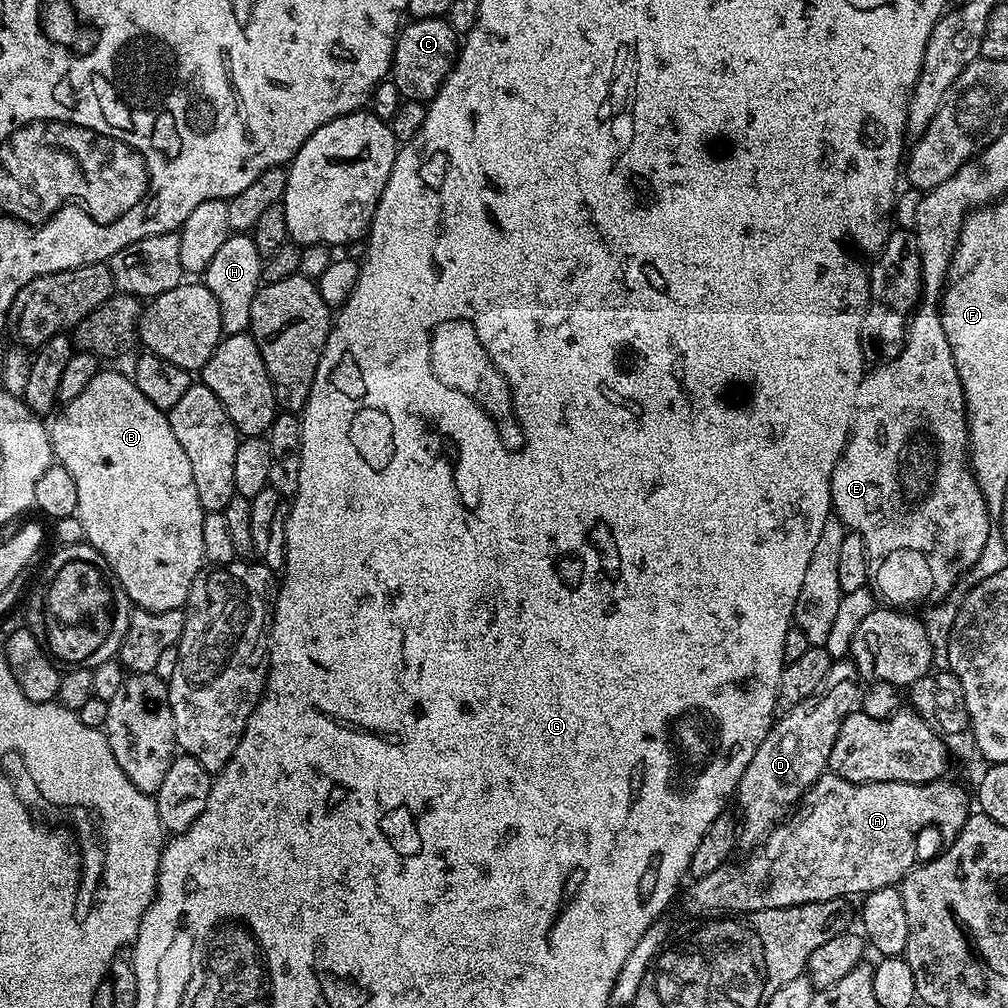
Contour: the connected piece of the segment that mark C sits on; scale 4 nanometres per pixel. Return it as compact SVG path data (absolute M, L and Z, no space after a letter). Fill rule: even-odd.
M439 16L409 19L401 27L392 48L390 79L398 86L403 99L430 102L438 94L444 79L452 73L457 51L458 33L448 25L447 19Z

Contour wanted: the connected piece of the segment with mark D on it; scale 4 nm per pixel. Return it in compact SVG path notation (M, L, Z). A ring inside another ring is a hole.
M848 658L833 659L822 686L810 698L791 705L785 711L788 713L773 723L758 750L754 750L754 758L750 758L750 766L746 766L734 793L734 800L740 803L738 840L743 847L745 844L752 850L763 845L777 824L804 799L810 786L829 771L830 750L834 750L843 720L861 707L861 695L862 677L856 665Z

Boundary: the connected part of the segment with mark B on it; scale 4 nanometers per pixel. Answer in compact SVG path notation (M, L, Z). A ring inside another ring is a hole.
M101 370L96 373L94 378L90 378L90 386L86 386L86 390L82 390L82 394L78 394L78 398L67 401L67 403L55 413L55 416L56 421L54 421L53 424L50 424L52 455L58 463L63 466L63 468L70 470L70 478L74 478L74 486L78 486L78 506L76 507L76 515L79 516L80 521L82 522L85 541L91 544L93 548L99 550L102 554L102 558L106 558L106 562L112 568L112 575L115 576L116 583L126 590L129 601L131 601L135 607L144 608L148 612L174 612L183 609L188 603L190 586L194 582L194 578L200 571L202 571L206 564L206 561L204 561L204 519L206 519L206 513L204 507L198 502L198 489L194 486L194 473L190 470L190 458L186 458L186 450L182 450L182 446L178 446L178 438L174 438L174 430L170 430L170 422L168 421L167 415L161 412L158 406L154 406L154 402L150 402L146 398L146 394L142 394L142 390L138 390L138 386L131 378L125 375L125 373L123 376L120 372L107 372L107 370Z

